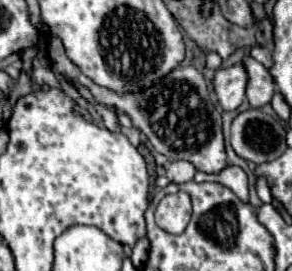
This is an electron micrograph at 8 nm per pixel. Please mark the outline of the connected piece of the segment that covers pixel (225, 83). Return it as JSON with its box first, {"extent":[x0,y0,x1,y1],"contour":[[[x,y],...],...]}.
{"extent":[213,65,247,111],"contour":[[[243,65],[215,71],[213,75],[213,91],[223,111],[233,111],[243,103],[245,87],[247,87],[247,73],[243,71]]]}

